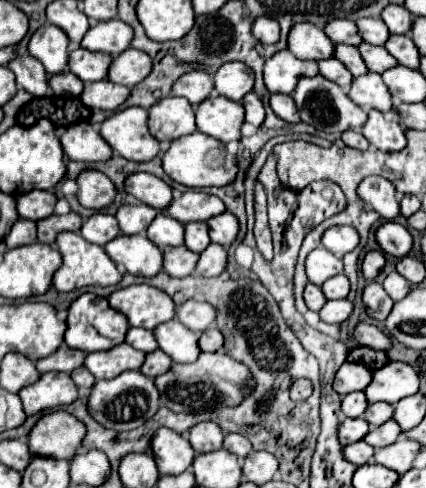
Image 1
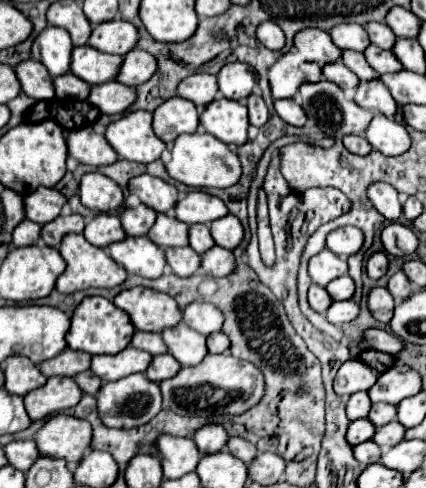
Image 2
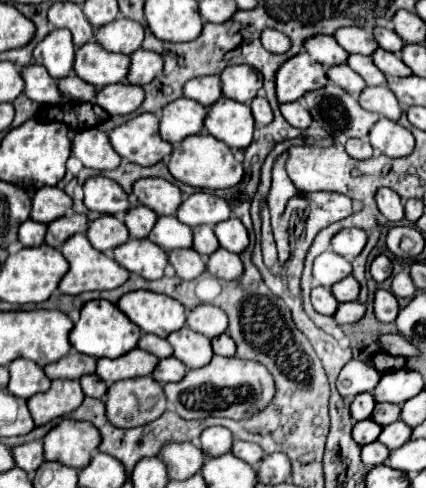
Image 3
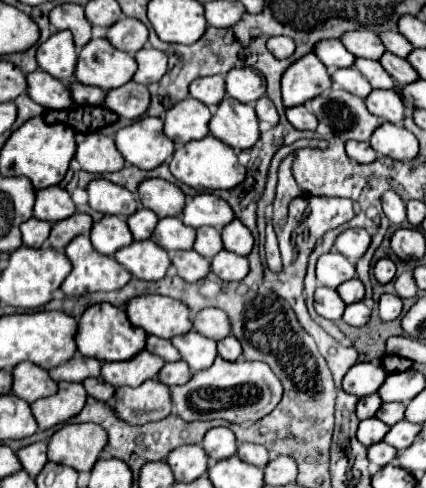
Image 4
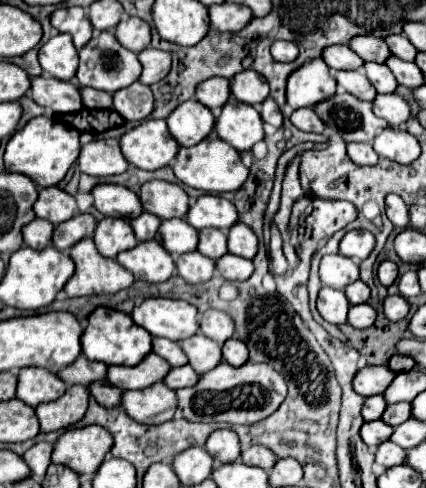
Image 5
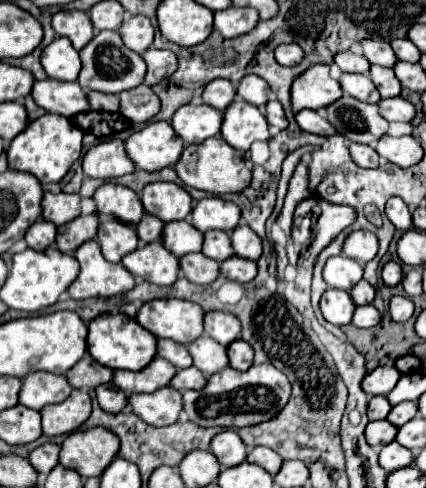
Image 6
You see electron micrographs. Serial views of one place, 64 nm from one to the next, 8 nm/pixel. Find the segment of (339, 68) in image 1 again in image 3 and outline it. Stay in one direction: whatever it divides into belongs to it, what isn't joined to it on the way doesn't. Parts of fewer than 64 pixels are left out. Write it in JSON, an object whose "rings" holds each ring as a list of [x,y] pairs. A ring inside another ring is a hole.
{"rings":[[[348,64],[330,66],[330,68],[326,70],[326,74],[328,74],[328,80],[330,80],[330,82],[334,82],[336,86],[344,88],[346,92],[350,92],[350,94],[354,94],[354,96],[358,96],[358,92],[366,86],[364,80],[362,80]]]}

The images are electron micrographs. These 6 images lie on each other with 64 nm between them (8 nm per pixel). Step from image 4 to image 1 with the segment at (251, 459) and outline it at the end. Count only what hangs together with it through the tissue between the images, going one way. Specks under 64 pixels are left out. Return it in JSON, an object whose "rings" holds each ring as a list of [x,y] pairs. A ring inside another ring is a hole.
{"rings":[[[226,434],[224,436],[224,448],[232,454],[236,454],[238,458],[248,456],[248,452],[252,452],[252,444],[248,444],[248,440],[240,434]]]}

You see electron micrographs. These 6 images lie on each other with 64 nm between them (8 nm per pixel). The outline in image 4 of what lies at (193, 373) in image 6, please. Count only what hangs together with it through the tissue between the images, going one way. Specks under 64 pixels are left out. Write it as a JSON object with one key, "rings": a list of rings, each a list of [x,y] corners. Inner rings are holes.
{"rings":[[[182,360],[178,362],[166,362],[162,366],[162,370],[158,372],[158,380],[166,386],[176,386],[176,384],[184,384],[190,378],[190,370],[188,364],[184,364]]]}

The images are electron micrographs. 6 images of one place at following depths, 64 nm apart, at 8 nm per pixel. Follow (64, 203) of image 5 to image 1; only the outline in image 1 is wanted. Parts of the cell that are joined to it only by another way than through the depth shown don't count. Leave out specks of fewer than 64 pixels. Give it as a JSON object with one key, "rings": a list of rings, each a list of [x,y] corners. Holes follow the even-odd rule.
{"rings":[[[32,190],[22,196],[16,196],[18,214],[34,222],[42,220],[44,216],[50,216],[54,204],[56,204],[56,196],[50,190]]]}

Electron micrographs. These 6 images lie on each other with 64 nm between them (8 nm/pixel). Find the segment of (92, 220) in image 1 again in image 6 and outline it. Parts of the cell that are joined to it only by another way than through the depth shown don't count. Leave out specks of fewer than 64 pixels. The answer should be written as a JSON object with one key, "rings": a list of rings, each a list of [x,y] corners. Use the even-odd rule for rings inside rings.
{"rings":[[[108,216],[98,226],[96,242],[100,244],[100,250],[108,262],[120,262],[124,254],[138,246],[138,236],[132,224]]]}

